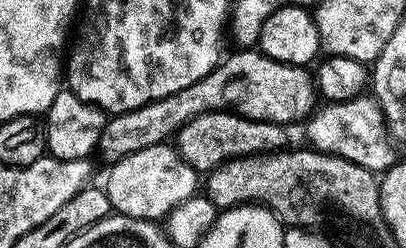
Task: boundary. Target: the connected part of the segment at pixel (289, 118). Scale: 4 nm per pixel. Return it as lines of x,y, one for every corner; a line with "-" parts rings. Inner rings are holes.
253,47
240,48
230,56
228,54
207,77
200,78
195,85
189,85
178,94
149,102
125,114
110,116
98,152
109,159
108,162
117,162
139,149
166,142
187,121
205,112
231,111
251,120
285,127
289,123
304,122
316,110
318,99
314,76
308,68
275,61

